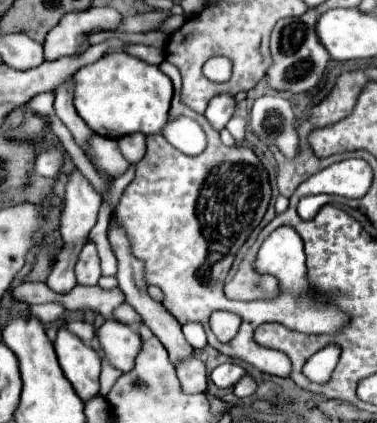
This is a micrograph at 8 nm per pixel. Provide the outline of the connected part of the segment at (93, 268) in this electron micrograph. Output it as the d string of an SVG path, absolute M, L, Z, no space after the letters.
M88 241L78 257L78 263L76 263L76 283L96 285L100 277L102 277L102 273L100 273L98 251L96 251L96 245L92 241Z

